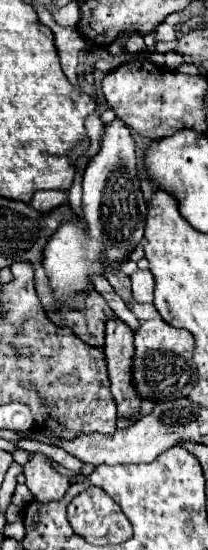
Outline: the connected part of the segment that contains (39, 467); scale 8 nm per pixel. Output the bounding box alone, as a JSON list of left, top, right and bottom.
[24,454,70,502]

